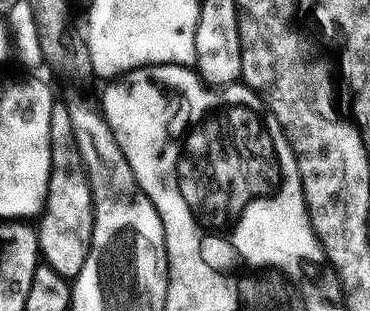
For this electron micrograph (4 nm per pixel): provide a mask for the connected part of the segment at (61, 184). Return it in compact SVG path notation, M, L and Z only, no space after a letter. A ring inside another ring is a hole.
M56 103L49 115L49 143L51 144L51 174L47 184L47 201L37 221L39 252L42 260L62 277L73 279L85 267L89 255L95 204L91 198L91 184L87 168L83 166L77 147L73 119L66 104Z

